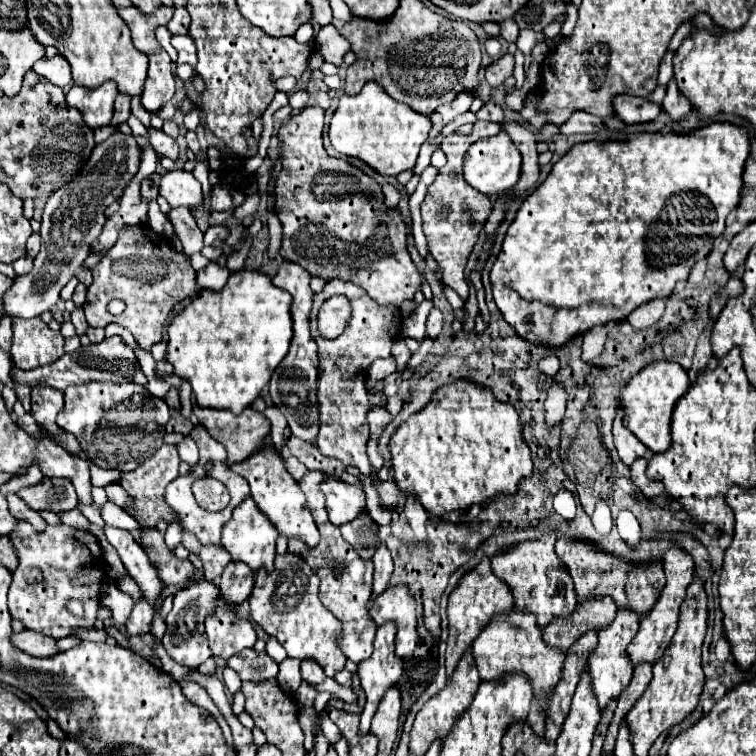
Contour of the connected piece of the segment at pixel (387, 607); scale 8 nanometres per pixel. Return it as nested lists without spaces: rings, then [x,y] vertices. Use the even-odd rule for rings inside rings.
[[[387,586],[371,604],[371,618],[375,624],[383,624],[393,620],[397,624],[397,638],[395,638],[395,654],[399,658],[413,656],[417,644],[417,602],[407,586]]]

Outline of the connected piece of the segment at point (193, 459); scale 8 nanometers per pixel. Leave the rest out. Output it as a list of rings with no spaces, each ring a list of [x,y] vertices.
[[[185,436],[185,438],[177,444],[177,450],[179,450],[179,456],[181,456],[183,462],[187,462],[189,466],[197,464],[197,460],[199,460],[197,444],[195,444],[195,440],[193,440],[191,436]]]

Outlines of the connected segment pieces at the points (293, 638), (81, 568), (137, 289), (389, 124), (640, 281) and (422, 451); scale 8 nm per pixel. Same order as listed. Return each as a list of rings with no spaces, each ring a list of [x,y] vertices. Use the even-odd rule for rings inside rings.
[[[279,554],[271,574],[267,574],[267,570],[259,570],[255,576],[255,588],[249,596],[249,608],[251,620],[267,634],[275,636],[287,650],[287,656],[297,660],[313,658],[329,676],[345,666],[347,656],[339,650],[339,620],[319,602],[319,576],[301,554]]]
[[[19,520],[15,530],[11,532],[11,544],[19,558],[19,566],[13,570],[13,582],[9,588],[11,616],[19,618],[29,630],[53,638],[63,638],[71,634],[71,628],[75,626],[91,628],[97,620],[97,604],[101,598],[103,584],[101,576],[105,580],[105,558],[99,540],[91,532],[67,524],[47,524],[43,532],[37,532],[27,520]],[[29,566],[37,566],[43,570],[43,582],[35,586],[27,584],[25,568]],[[71,596],[83,602],[83,616],[73,616],[65,610],[65,600]]]
[[[145,224],[123,226],[115,248],[111,248],[107,256],[91,268],[91,272],[93,282],[87,288],[87,300],[83,304],[89,326],[107,326],[109,322],[117,322],[119,326],[127,328],[145,350],[151,350],[151,346],[163,338],[163,324],[173,306],[183,298],[195,296],[199,292],[199,286],[195,282],[195,270],[189,262],[189,256],[175,252],[169,244],[169,238],[153,232]],[[129,270],[145,270],[141,272],[145,278],[129,274]],[[113,298],[125,302],[125,312],[119,316],[113,316],[107,310],[107,304]]]
[[[365,82],[359,94],[341,94],[329,124],[331,146],[343,156],[355,156],[385,176],[397,176],[415,166],[419,146],[427,140],[431,120],[427,114],[395,102],[377,82]]]
[[[711,122],[703,128],[697,128],[687,134],[641,132],[635,136],[634,142],[629,140],[625,142],[589,140],[589,142],[575,144],[565,156],[561,156],[559,162],[553,164],[547,180],[533,194],[529,194],[523,200],[523,204],[519,206],[519,210],[515,214],[515,220],[507,228],[507,234],[501,244],[501,252],[497,254],[497,260],[491,268],[493,298],[495,298],[495,304],[501,310],[503,318],[515,328],[515,332],[519,332],[519,336],[523,336],[535,344],[561,346],[571,336],[583,334],[597,324],[607,324],[611,320],[623,320],[643,302],[649,302],[655,298],[667,298],[673,292],[675,284],[679,280],[687,280],[691,268],[711,252],[713,240],[723,234],[727,214],[739,204],[739,192],[743,186],[743,168],[745,168],[745,160],[747,160],[749,152],[751,152],[749,130],[745,126],[737,126],[731,122]]]
[[[467,380],[451,382],[451,386],[439,386],[439,390],[431,394],[431,402],[393,432],[389,452],[393,478],[399,490],[415,494],[423,508],[435,518],[453,510],[467,510],[473,504],[483,506],[497,494],[513,494],[519,480],[533,474],[531,450],[523,438],[523,424],[515,408],[509,402],[495,402],[491,390]]]

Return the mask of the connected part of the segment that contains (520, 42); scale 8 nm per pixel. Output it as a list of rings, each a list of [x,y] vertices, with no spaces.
[[[521,30],[519,32],[519,38],[517,38],[517,48],[525,54],[524,70],[529,70],[531,60],[531,48],[537,44],[537,42],[543,42],[543,34],[541,32],[533,32],[533,30]]]

